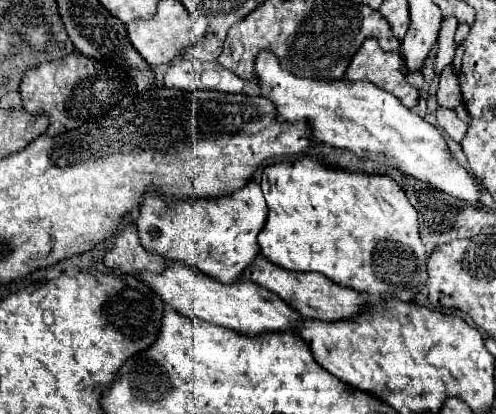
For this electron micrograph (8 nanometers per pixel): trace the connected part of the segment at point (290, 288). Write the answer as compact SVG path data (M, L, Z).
M259 255L243 271L241 277L249 279L257 285L265 285L265 289L271 289L273 293L283 297L283 301L287 301L287 305L291 305L291 309L297 309L297 313L301 313L303 317L309 317L309 319L335 321L335 319L351 317L355 313L359 313L361 309L365 309L365 301L363 301L361 293L347 289L343 285L335 285L335 281L329 281L321 273L291 273L291 271L281 269L279 265L267 261L263 255Z

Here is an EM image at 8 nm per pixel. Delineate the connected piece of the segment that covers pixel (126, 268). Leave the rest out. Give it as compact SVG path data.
M133 223L125 225L121 233L113 235L115 245L105 253L105 265L111 269L119 269L123 273L139 273L139 271L161 271L165 267L165 259L157 253L145 251L139 241L137 227Z

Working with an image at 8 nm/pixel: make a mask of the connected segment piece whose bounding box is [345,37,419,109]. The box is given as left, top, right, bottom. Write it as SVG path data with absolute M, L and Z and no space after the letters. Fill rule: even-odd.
M367 37L351 59L345 77L349 81L367 79L379 89L385 89L395 95L405 107L411 109L419 103L419 91L405 81L405 75L399 71L401 65L401 53L385 53L383 49L379 49L375 37Z

